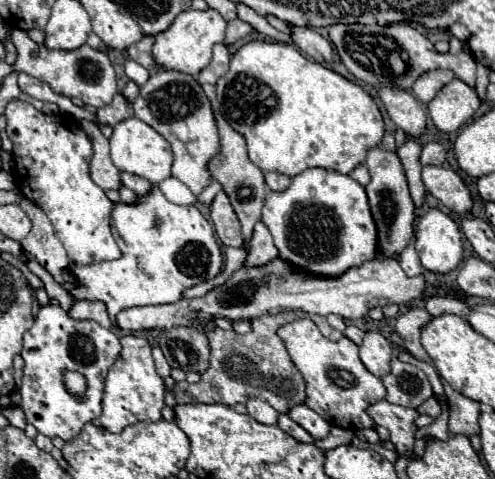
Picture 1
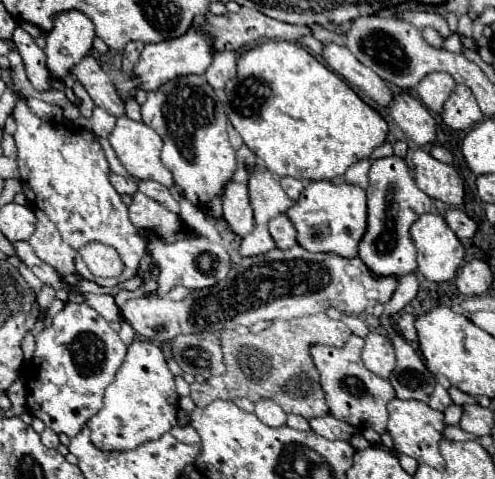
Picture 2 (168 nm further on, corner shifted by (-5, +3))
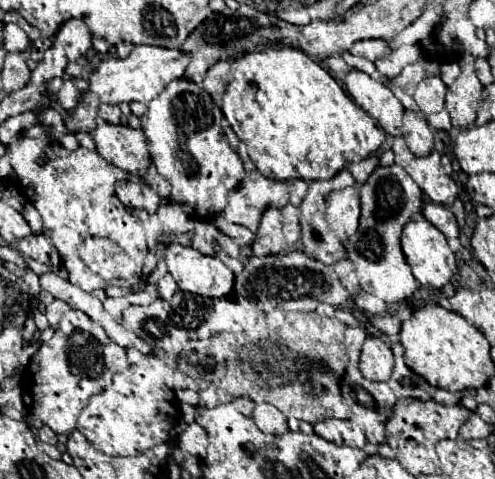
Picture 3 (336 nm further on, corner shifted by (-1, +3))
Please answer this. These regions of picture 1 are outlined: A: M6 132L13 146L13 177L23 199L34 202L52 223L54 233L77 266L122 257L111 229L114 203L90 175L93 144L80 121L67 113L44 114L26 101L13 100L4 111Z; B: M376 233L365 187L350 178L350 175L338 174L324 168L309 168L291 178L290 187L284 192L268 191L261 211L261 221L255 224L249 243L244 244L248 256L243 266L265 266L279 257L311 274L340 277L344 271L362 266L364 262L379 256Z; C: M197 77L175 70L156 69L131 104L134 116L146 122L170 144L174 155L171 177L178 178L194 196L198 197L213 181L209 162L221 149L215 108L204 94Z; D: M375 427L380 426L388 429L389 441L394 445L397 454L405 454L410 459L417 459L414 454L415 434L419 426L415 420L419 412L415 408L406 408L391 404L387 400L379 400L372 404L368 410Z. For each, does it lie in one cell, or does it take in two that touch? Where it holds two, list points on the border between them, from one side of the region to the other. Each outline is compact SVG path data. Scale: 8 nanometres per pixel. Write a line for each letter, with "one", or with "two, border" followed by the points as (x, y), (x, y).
A: one
B: two, border (261, 220), (269, 229), (279, 256)
C: one
D: one

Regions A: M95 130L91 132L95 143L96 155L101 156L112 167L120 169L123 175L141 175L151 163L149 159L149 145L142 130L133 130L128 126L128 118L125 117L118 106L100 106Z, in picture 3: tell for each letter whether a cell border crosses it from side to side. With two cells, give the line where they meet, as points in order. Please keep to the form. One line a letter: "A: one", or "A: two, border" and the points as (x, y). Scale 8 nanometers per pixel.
A: two, border (99, 121), (113, 124), (127, 126)

